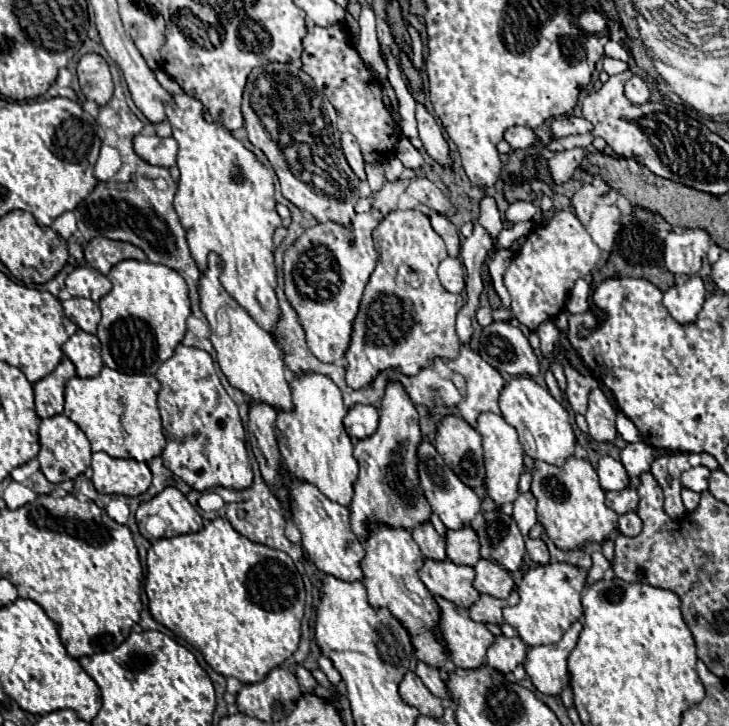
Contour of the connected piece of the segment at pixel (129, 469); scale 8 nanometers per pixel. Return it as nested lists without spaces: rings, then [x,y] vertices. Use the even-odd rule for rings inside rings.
[[[95,452],[91,470],[91,480],[99,494],[141,496],[151,486],[151,470],[145,462],[111,458],[105,452]]]

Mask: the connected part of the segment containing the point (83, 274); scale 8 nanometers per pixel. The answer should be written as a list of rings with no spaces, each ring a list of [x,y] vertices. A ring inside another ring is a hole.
[[[81,266],[81,268],[75,268],[67,276],[65,288],[71,296],[81,296],[81,298],[89,298],[93,302],[99,302],[105,294],[111,292],[113,286],[107,276],[99,274],[97,270],[89,268],[89,266]]]

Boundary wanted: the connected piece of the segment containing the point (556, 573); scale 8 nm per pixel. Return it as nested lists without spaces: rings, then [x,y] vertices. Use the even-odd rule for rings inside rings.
[[[555,562],[555,564],[535,566],[523,576],[521,584],[517,586],[521,598],[519,604],[505,608],[503,618],[519,632],[521,640],[527,646],[555,644],[561,640],[561,636],[569,630],[573,622],[583,618],[581,592],[585,586],[587,586],[587,570],[575,564]]]

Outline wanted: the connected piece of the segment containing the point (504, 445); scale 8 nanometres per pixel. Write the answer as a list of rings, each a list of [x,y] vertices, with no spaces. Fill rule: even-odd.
[[[483,412],[477,418],[475,430],[483,436],[483,450],[485,450],[485,472],[487,472],[487,494],[497,502],[497,504],[513,504],[515,498],[519,496],[517,492],[517,482],[523,472],[523,448],[517,440],[517,430],[503,420],[501,414],[493,412]]]

